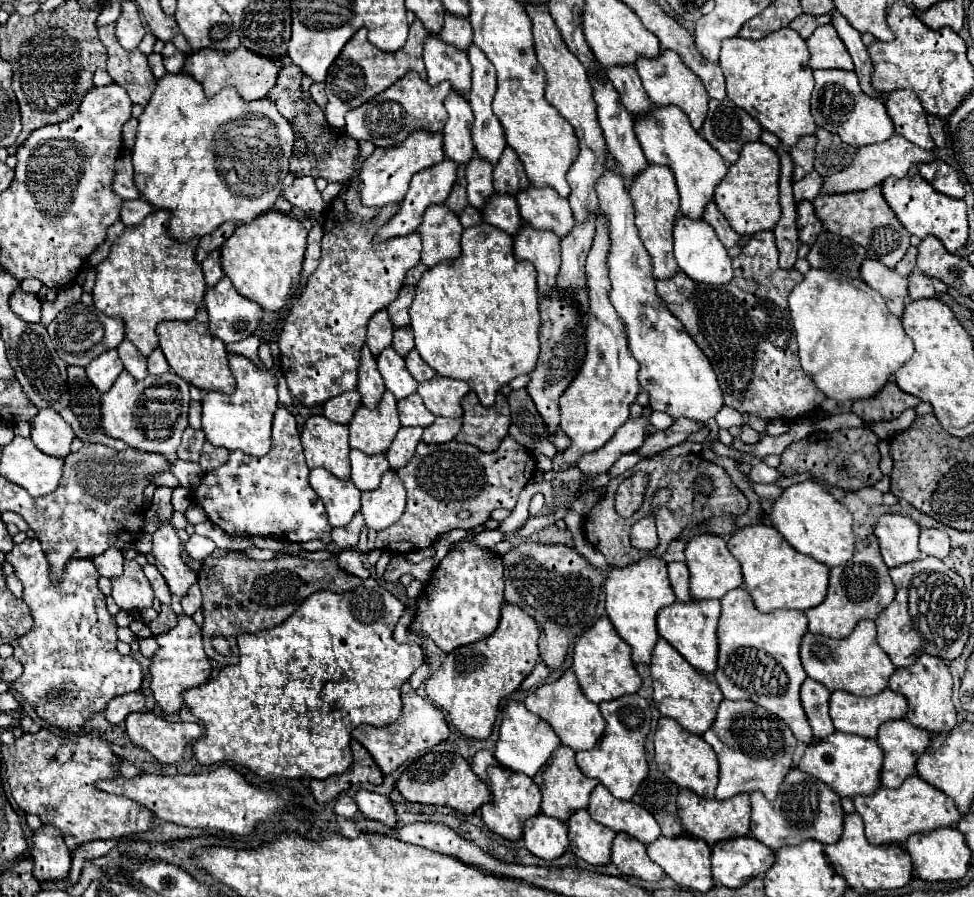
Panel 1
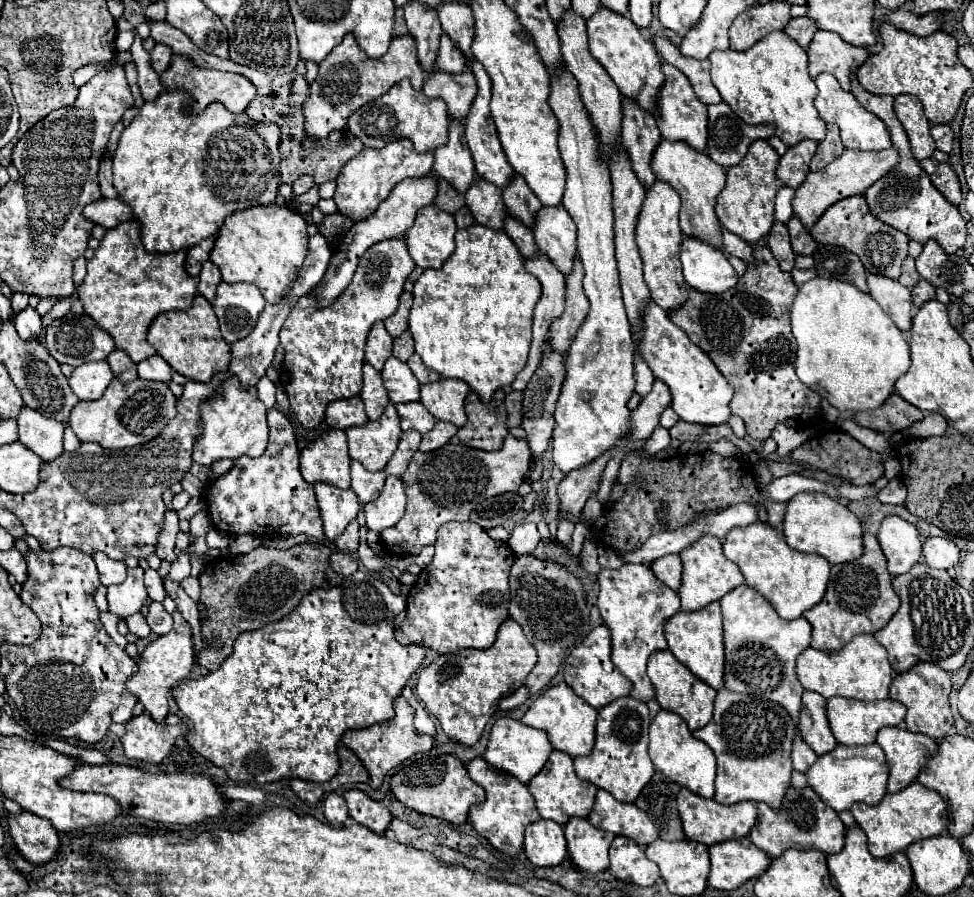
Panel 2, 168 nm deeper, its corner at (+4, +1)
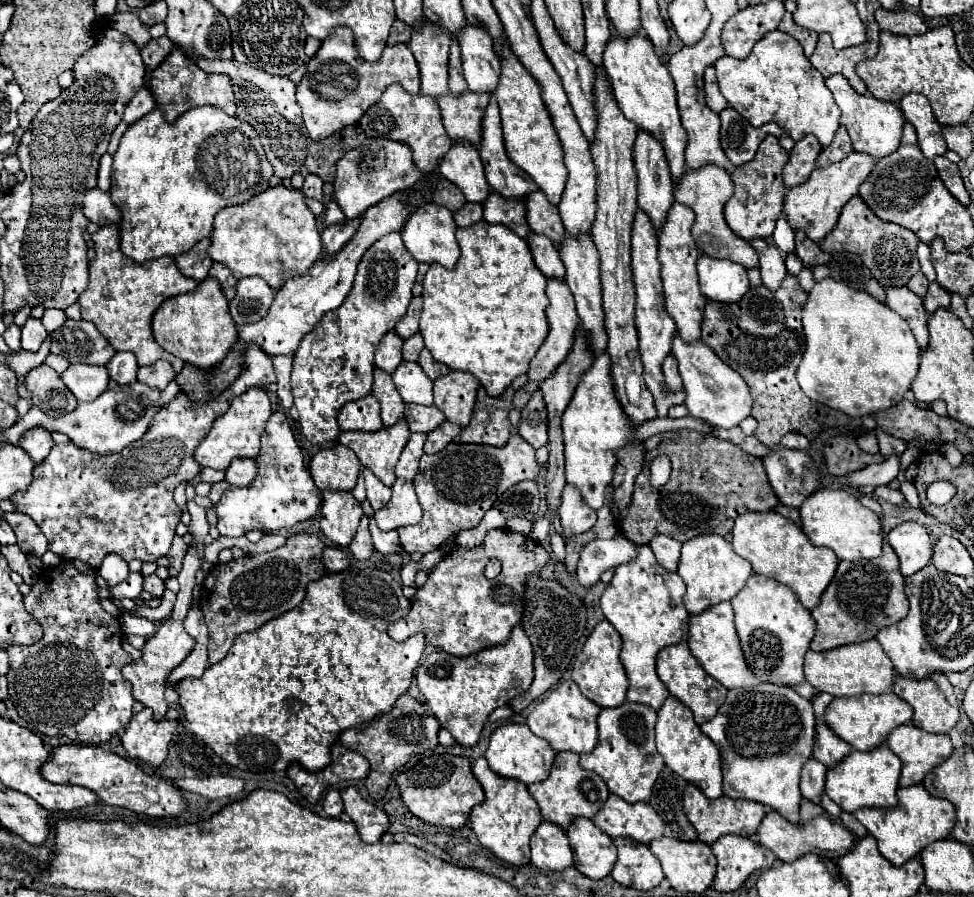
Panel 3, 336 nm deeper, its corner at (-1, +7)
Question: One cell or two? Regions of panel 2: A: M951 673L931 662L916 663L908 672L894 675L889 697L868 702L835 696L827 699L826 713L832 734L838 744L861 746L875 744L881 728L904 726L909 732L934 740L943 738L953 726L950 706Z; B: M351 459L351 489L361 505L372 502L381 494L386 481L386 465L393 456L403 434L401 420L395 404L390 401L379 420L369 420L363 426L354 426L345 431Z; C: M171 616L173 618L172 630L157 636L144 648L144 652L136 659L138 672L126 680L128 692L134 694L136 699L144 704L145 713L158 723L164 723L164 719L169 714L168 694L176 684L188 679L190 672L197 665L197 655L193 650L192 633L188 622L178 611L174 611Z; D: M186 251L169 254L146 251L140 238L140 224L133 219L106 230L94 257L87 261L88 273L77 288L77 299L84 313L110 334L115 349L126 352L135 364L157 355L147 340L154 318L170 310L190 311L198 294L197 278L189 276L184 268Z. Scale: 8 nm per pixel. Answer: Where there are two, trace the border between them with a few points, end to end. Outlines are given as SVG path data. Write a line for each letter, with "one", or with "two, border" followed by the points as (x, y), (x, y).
A: two, border (888, 697), (899, 701), (905, 707), (906, 713), (903, 724)
B: two, border (351, 461), (356, 459), (369, 471), (384, 470)
C: one
D: one

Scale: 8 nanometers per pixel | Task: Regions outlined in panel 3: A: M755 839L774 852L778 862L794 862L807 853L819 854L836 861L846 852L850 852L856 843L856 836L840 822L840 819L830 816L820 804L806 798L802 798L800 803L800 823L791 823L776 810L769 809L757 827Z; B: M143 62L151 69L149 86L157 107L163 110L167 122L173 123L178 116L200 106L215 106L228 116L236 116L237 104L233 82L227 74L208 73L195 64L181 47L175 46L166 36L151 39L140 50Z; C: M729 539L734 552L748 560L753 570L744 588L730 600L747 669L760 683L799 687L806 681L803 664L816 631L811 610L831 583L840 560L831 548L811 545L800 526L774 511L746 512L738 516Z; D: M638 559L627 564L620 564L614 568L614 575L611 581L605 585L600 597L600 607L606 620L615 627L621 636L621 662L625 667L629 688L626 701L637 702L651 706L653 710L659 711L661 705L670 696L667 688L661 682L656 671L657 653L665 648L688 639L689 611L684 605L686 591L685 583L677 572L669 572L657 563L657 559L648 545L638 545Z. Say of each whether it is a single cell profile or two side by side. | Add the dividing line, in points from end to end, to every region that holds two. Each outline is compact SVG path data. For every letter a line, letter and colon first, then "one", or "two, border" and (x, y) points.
A: one
B: two, border (175, 46), (164, 59), (151, 70)
C: two, border (753, 573), (759, 573), (786, 585), (810, 611)
D: one

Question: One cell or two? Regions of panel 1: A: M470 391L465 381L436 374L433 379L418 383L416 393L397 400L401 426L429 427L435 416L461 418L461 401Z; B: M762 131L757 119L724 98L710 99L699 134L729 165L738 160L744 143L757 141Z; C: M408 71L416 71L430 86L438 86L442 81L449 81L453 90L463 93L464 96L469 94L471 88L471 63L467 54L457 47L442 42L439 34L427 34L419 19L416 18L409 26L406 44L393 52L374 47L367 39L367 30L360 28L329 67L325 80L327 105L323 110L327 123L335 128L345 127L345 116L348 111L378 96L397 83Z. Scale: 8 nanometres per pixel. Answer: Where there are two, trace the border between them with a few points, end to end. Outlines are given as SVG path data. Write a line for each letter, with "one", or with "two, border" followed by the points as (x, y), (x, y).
A: two, border (417, 391), (423, 405), (434, 416)
B: one
C: two, border (427, 34), (422, 50), (422, 62), (427, 79)

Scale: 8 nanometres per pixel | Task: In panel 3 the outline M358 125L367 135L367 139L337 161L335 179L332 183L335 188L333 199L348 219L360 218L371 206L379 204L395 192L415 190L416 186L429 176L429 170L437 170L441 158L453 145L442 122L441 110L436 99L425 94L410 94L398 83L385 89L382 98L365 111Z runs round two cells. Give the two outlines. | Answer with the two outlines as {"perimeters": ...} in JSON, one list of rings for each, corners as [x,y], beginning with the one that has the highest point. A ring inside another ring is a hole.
{"perimeters":[[[[392,84],[385,89],[382,98],[370,106],[358,123],[367,137],[387,138],[408,144],[413,151],[413,160],[425,177],[429,170],[437,170],[441,158],[449,152],[453,141],[442,122],[441,110],[435,98],[425,94],[410,94],[401,84]]],[[[367,137],[363,144],[349,150],[337,161],[332,183],[335,188],[333,199],[348,219],[360,218],[367,209],[379,204],[387,196],[395,192],[415,190],[425,178],[424,172],[417,168],[413,151],[408,144],[387,138]]]]}

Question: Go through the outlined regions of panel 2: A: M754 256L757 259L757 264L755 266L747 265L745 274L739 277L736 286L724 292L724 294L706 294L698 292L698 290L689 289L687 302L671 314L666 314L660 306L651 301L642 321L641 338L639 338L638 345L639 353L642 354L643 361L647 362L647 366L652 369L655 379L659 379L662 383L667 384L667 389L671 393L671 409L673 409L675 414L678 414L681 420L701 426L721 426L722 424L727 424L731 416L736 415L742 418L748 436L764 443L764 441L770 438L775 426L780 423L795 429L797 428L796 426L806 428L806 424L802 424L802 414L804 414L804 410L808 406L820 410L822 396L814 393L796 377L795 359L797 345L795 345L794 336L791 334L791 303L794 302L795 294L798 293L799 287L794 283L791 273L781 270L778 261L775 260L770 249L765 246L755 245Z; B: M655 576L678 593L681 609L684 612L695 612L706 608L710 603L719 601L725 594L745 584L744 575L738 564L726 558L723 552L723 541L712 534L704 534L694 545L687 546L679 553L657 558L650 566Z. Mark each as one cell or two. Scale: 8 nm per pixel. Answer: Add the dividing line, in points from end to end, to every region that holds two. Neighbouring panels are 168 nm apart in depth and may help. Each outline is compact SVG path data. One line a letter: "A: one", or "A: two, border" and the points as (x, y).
A: two, border (669, 314), (671, 321), (708, 356), (732, 386), (733, 395), (729, 407), (733, 414)
B: two, border (679, 553), (682, 569), (677, 592)

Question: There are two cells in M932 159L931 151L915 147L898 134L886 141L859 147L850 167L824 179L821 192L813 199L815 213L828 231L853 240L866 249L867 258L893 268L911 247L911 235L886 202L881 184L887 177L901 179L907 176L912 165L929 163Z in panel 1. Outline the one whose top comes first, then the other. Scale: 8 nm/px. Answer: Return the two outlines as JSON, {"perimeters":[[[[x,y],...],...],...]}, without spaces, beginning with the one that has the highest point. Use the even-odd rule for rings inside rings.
{"perimeters":[[[[895,134],[886,139],[886,141],[859,147],[850,167],[834,175],[829,175],[824,179],[824,186],[821,187],[821,192],[865,191],[865,189],[871,189],[876,185],[882,184],[887,177],[901,179],[907,176],[908,170],[910,170],[912,165],[929,163],[933,161],[932,159],[931,151],[915,147],[914,143],[911,143],[911,141],[908,141],[902,135]]],[[[881,184],[865,191],[820,192],[813,204],[816,215],[828,231],[853,240],[866,249],[867,258],[884,263],[885,267],[895,267],[911,247],[911,235],[886,202]]]]}

